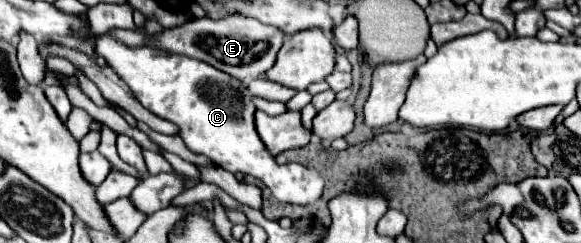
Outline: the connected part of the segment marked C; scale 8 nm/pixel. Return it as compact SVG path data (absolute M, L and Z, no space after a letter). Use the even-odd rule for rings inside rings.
M109 33L91 39L95 55L101 55L107 61L107 65L129 85L145 109L181 127L181 139L191 151L207 155L231 173L241 171L261 179L283 203L309 205L321 197L323 179L315 169L301 165L295 165L293 169L291 165L277 167L275 157L265 149L255 131L253 95L245 83L185 55L165 53L163 49L153 49L149 45L129 49L115 37L109 37Z

